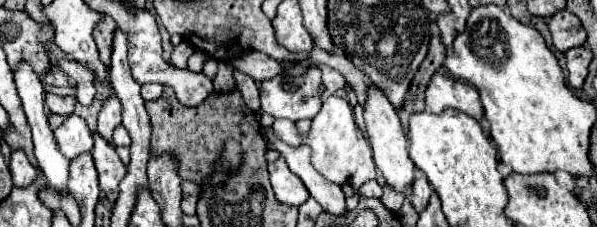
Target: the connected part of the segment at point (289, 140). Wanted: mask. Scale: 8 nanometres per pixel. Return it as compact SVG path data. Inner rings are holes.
M333 93L321 107L321 111L315 115L315 119L311 121L311 131L305 139L297 137L296 125L288 119L276 119L273 123L273 131L280 140L288 145L297 145L297 143L305 143L313 149L311 153L311 163L313 167L329 181L343 185L349 183L353 189L359 189L365 181L377 179L377 169L373 163L373 153L371 153L371 145L363 139L359 127L355 125L355 117L353 117L353 109L347 103L345 95Z

